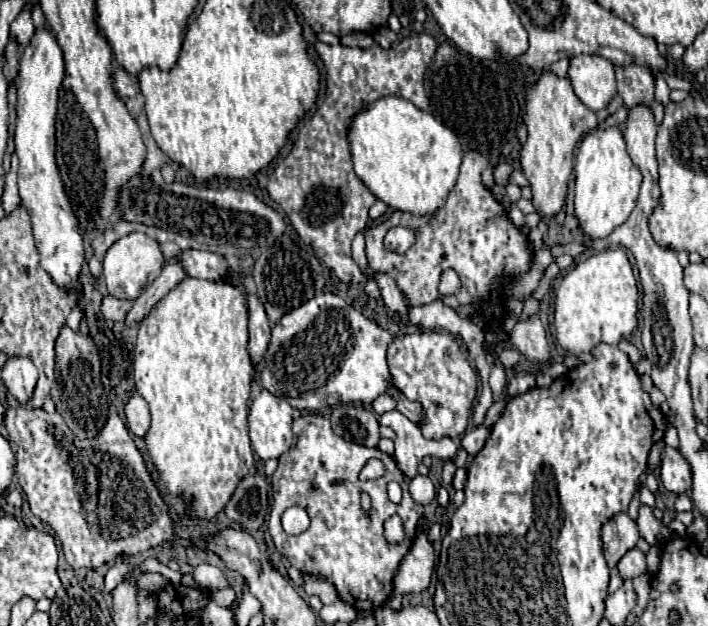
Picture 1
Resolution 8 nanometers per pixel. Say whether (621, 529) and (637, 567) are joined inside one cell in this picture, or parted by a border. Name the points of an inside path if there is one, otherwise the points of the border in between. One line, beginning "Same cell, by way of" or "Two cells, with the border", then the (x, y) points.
Two cells, with the border (615, 570), (619, 560), (631, 548), (636, 547)

